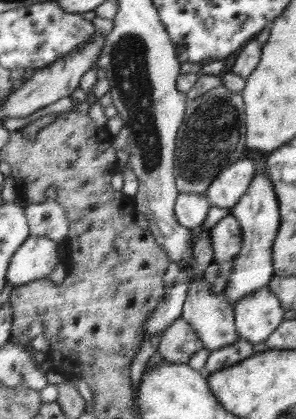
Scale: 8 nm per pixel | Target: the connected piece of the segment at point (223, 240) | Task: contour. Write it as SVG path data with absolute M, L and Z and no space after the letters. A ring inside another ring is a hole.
M229 214L222 218L209 231L211 245L213 245L214 262L223 263L233 261L242 249L242 226L238 218Z

